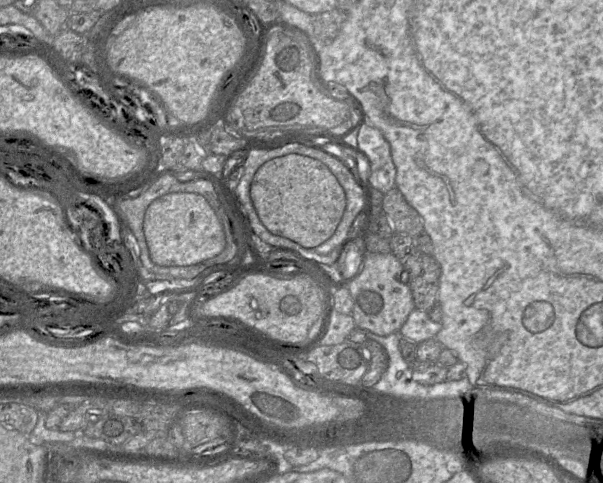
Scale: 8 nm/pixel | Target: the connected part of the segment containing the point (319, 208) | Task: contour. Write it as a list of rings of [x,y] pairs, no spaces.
[[[296,153],[273,158],[261,165],[253,177],[250,197],[260,221],[271,234],[292,239],[305,248],[317,247],[331,238],[346,207],[345,192],[329,168],[317,159]]]

